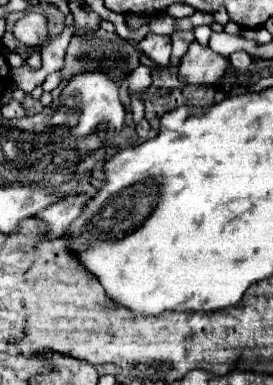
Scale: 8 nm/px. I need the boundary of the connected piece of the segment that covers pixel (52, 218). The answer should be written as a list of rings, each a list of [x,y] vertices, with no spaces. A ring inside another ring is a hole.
[[[86,194],[66,196],[64,200],[58,200],[56,204],[50,204],[48,208],[44,208],[44,212],[40,212],[40,216],[36,216],[36,218],[46,224],[48,238],[60,238],[68,230],[72,220],[76,220],[82,214],[84,204],[88,200],[90,200],[90,196],[86,196]]]

